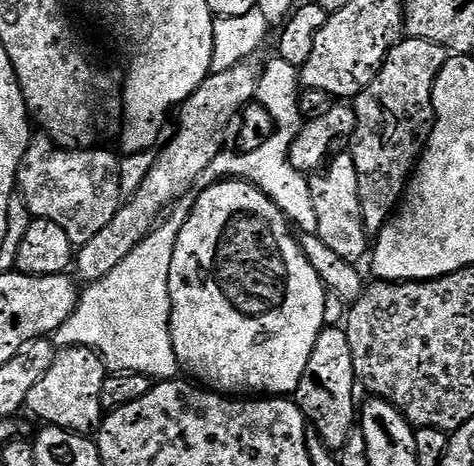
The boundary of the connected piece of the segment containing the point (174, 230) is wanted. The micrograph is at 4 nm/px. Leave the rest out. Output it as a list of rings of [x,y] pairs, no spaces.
[[[190,200],[176,201],[165,220],[156,224],[149,236],[140,245],[133,247],[133,251],[129,251],[129,255],[125,255],[125,259],[121,259],[121,263],[113,267],[109,275],[105,275],[105,279],[88,284],[82,290],[73,315],[69,315],[69,319],[65,319],[65,323],[61,323],[61,327],[53,334],[56,346],[81,345],[84,349],[93,349],[112,373],[143,373],[159,381],[169,381],[180,376],[179,360],[173,351],[171,338],[169,267],[173,263],[173,247],[177,247],[177,235],[191,214],[191,207]]]

